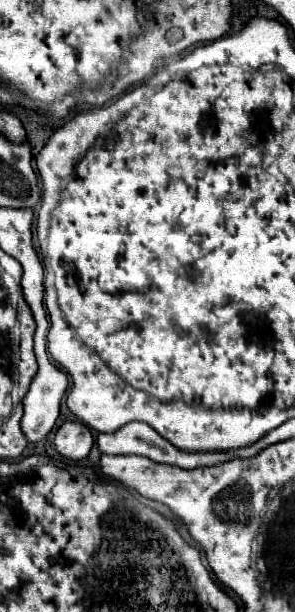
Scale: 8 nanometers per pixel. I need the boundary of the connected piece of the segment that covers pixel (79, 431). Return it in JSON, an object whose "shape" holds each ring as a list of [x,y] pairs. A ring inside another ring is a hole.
{"shape":[[[65,421],[55,433],[55,449],[73,461],[85,459],[93,447],[91,431],[77,421]]]}

